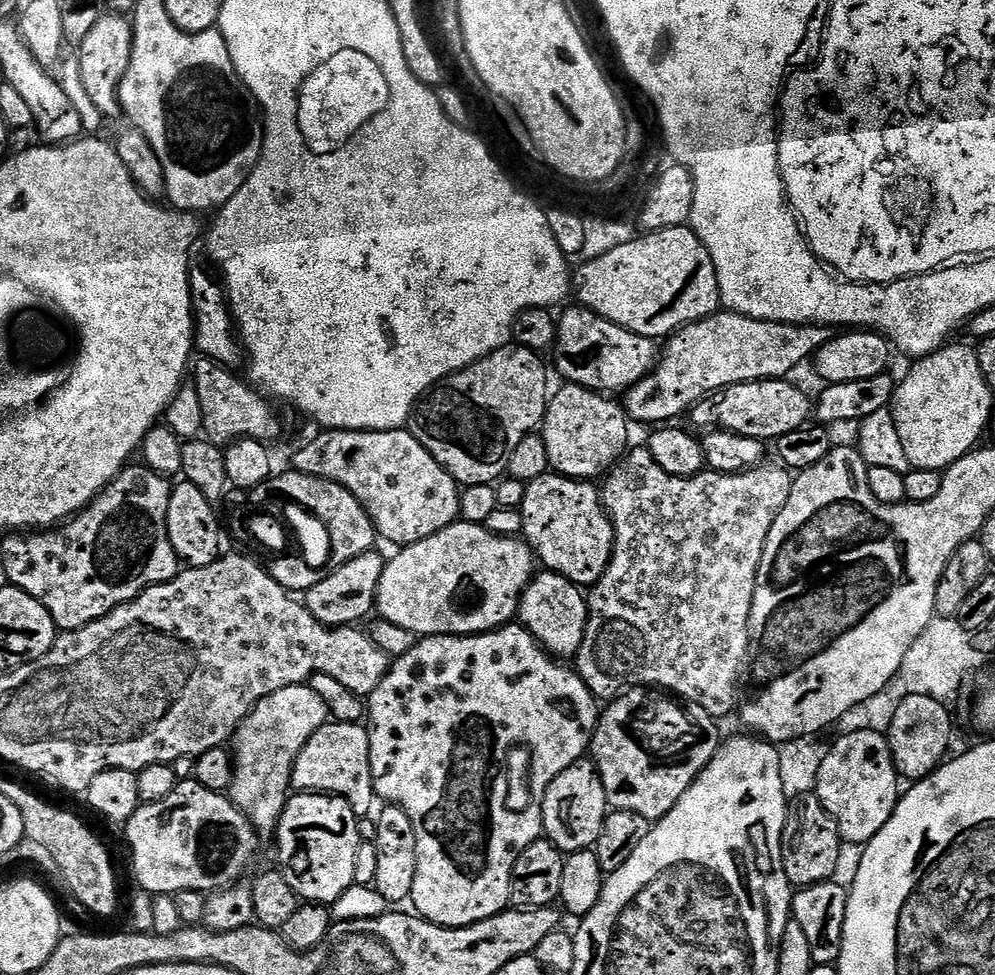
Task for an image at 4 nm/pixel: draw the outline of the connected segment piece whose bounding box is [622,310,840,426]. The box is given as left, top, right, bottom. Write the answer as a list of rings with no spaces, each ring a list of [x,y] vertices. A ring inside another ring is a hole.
[[[721,310],[667,337],[656,367],[627,389],[622,407],[633,421],[660,426],[723,388],[789,377],[796,366],[839,335],[837,325],[776,323]]]

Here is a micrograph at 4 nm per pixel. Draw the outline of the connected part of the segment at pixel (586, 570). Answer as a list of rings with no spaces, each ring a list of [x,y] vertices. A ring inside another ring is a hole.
[[[559,474],[539,476],[527,481],[519,511],[522,513],[523,539],[538,557],[539,563],[540,560],[544,563],[545,569],[564,576],[577,586],[591,586],[600,581],[608,563],[612,561],[614,529],[602,503],[601,489],[595,483]]]

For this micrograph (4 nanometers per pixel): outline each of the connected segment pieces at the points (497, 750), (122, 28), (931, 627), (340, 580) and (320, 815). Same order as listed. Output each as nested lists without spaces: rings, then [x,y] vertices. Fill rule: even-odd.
[[[509,622],[502,628],[494,629],[493,632],[478,632],[475,636],[425,636],[417,639],[416,644],[406,654],[395,657],[391,661],[388,673],[384,675],[382,682],[378,682],[378,686],[372,691],[371,696],[367,697],[366,727],[368,729],[368,741],[370,742],[370,770],[372,771],[373,793],[379,799],[381,796],[384,802],[397,804],[402,810],[406,810],[410,822],[414,822],[414,830],[416,831],[418,870],[414,874],[414,886],[412,887],[412,895],[410,897],[410,904],[416,907],[413,908],[415,915],[423,916],[425,920],[443,928],[465,928],[474,922],[482,922],[486,918],[496,916],[499,912],[505,911],[509,907],[512,899],[512,871],[514,870],[514,862],[520,857],[522,850],[526,850],[526,846],[530,846],[534,841],[541,839],[544,830],[544,795],[546,794],[546,790],[550,786],[550,782],[554,782],[554,778],[558,778],[558,774],[562,774],[562,770],[566,770],[572,764],[577,764],[579,760],[585,759],[598,723],[597,697],[593,696],[584,679],[579,674],[573,671],[571,667],[568,667],[569,669],[563,668],[560,664],[563,663],[557,662],[545,649],[540,647],[539,642],[529,634],[527,628],[516,622]]]
[[[104,14],[97,25],[90,30],[84,41],[78,45],[80,51],[80,80],[84,83],[84,92],[92,99],[92,104],[100,112],[105,112],[108,116],[120,116],[122,109],[120,106],[120,83],[130,66],[132,57],[132,29],[133,21],[124,14]]]
[[[950,616],[933,618],[926,626],[926,630],[922,630],[922,634],[918,634],[914,646],[910,646],[900,667],[900,676],[904,678],[909,676],[907,695],[929,696],[943,701],[947,701],[948,696],[954,695],[956,687],[960,684],[960,663],[968,664],[978,656],[975,649],[966,646],[965,640],[966,633],[959,619]]]
[[[373,550],[353,560],[347,560],[341,568],[322,578],[318,586],[303,593],[302,603],[316,621],[329,626],[356,626],[361,623],[359,620],[363,616],[373,615],[378,582],[382,578],[386,563],[385,557],[380,557],[378,553],[379,551]]]
[[[292,794],[284,805],[280,824],[276,827],[276,856],[280,859],[278,870],[290,882],[301,901],[321,906],[331,906],[343,892],[354,885],[354,854],[358,854],[361,839],[358,832],[357,809],[348,805],[341,796],[327,794]]]

